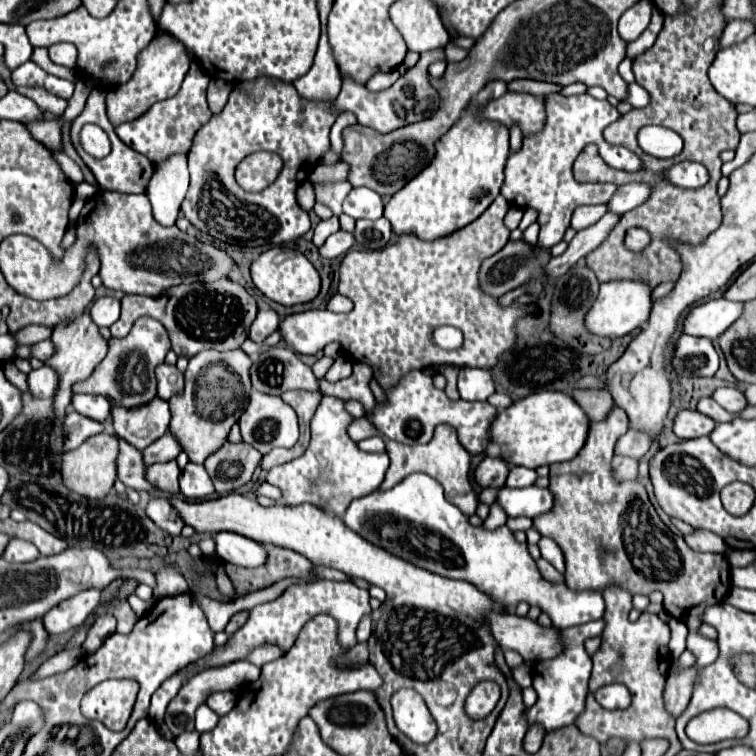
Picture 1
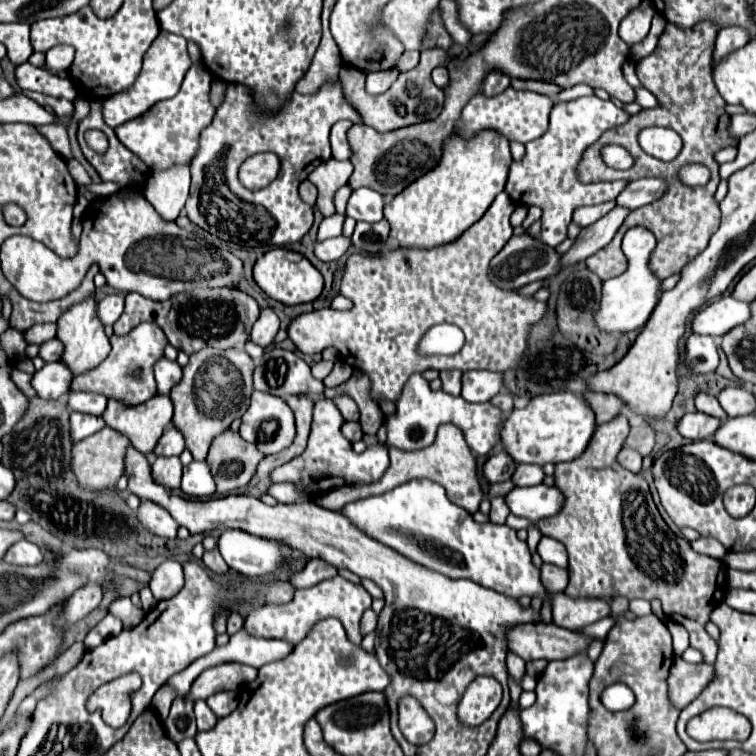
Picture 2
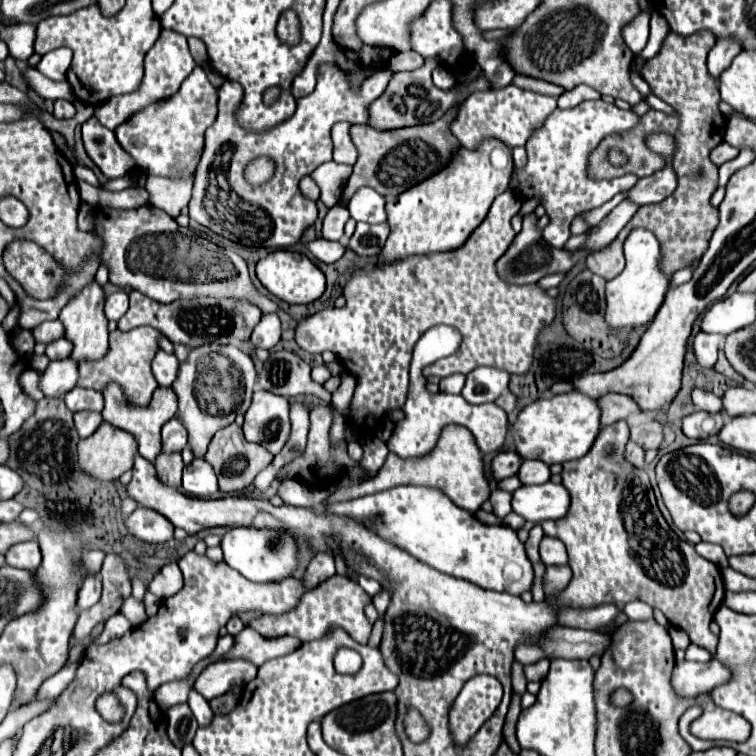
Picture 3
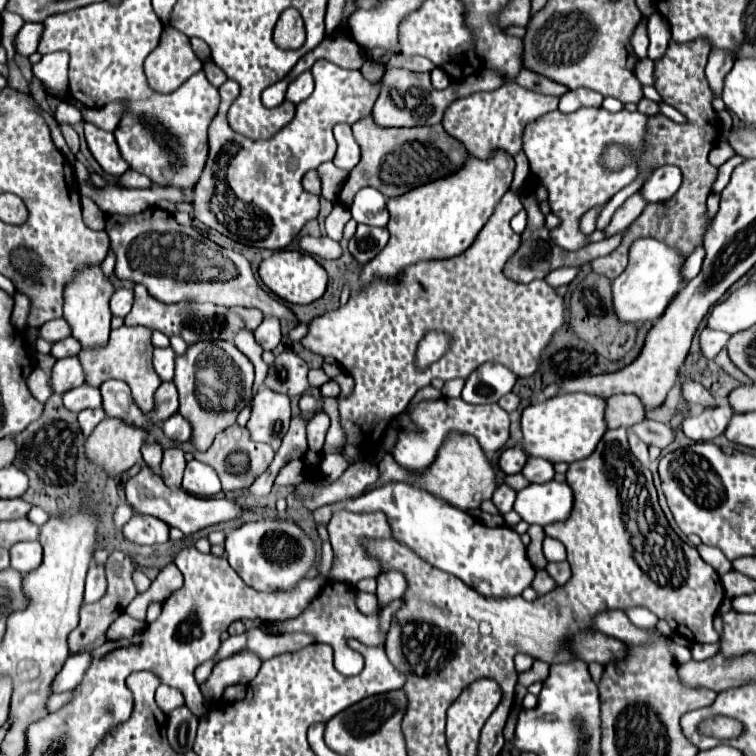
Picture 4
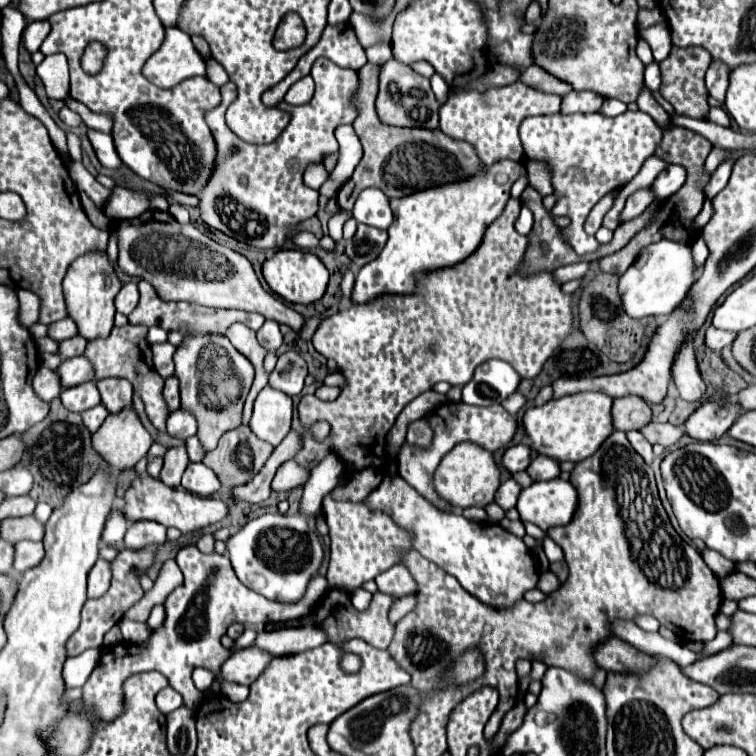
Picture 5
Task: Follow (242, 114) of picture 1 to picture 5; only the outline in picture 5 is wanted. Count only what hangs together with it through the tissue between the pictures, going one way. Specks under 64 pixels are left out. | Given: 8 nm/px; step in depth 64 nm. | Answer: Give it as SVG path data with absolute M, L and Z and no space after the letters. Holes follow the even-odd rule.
M318 58L310 76L316 82L314 98L304 106L290 106L280 102L278 108L290 114L290 124L284 132L266 146L242 142L224 122L228 106L236 100L236 86L224 84L222 102L204 114L206 124L212 128L218 146L216 176L200 192L202 220L226 236L256 248L278 248L286 242L288 232L302 220L318 212L318 192L302 182L302 174L310 162L322 162L324 154L338 150L334 130L340 124L352 124L356 110L350 104L352 92L356 92L356 70L338 68L326 58Z

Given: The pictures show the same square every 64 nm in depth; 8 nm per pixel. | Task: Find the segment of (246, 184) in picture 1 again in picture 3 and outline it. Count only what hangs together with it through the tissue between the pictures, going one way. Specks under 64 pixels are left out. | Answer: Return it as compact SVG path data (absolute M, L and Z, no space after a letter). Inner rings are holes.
M260 158L256 162L250 162L246 168L246 180L250 180L250 184L264 184L266 180L270 180L274 172L274 164L268 158Z

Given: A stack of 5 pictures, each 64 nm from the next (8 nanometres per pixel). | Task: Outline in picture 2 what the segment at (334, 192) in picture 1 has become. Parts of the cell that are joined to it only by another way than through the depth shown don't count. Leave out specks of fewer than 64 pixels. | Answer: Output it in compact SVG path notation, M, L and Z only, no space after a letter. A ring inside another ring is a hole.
M342 186L336 196L334 196L334 204L336 204L336 212L344 212L346 210L346 204L348 204L348 198L350 198L352 190L348 186Z

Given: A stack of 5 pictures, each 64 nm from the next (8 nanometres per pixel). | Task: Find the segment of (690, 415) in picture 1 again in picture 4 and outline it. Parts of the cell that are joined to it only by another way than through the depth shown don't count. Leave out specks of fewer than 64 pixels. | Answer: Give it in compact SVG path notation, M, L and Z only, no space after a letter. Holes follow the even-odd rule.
M722 402L712 408L704 408L696 416L688 416L682 422L682 430L688 438L702 442L702 440L714 440L716 436L724 434L726 426L730 424L734 416L734 410L728 402Z

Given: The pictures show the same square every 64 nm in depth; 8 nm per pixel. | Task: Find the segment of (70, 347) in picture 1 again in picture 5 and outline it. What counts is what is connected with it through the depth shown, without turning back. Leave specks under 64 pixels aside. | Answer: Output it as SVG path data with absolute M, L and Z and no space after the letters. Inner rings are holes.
M104 250L86 252L70 264L68 274L64 278L64 296L68 304L68 316L76 320L80 336L84 336L86 340L94 340L96 336L108 336L108 332L114 326L114 298L116 292L120 292L120 288L122 282L118 280L114 264L108 260L108 254Z

